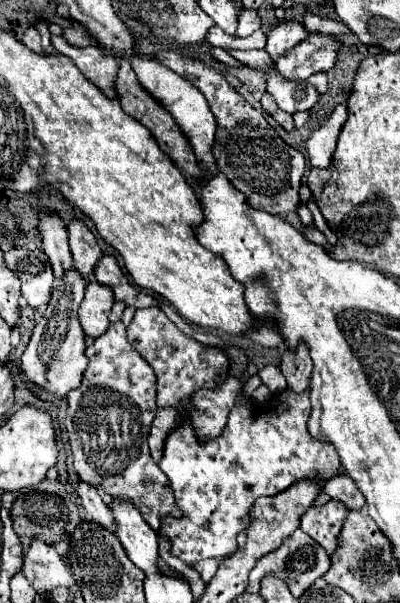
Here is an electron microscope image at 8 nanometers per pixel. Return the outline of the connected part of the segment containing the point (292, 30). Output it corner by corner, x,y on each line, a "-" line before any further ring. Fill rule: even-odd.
273,19
267,31
267,51
273,59
279,59
287,49
301,43
309,31
303,27
303,23
295,19

